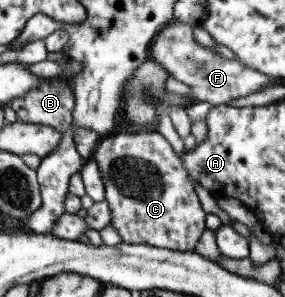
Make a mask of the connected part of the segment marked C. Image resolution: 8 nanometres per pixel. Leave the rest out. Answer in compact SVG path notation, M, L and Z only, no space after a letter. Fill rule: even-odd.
M119 131L104 136L93 158L105 183L105 199L111 211L110 224L124 243L179 252L194 250L206 229L206 213L188 170L159 131Z

